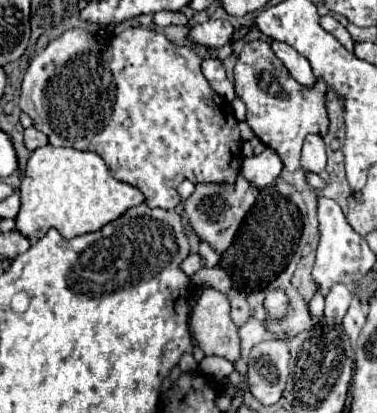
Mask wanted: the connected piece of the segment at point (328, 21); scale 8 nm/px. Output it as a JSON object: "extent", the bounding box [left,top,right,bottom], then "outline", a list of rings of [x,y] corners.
{"extent":[321,16,347,38],"outline":[[[323,16],[323,18],[321,18],[321,26],[323,26],[327,32],[331,32],[335,38],[345,38],[345,34],[347,34],[347,30],[341,28],[341,24],[339,24],[333,16]]]}

